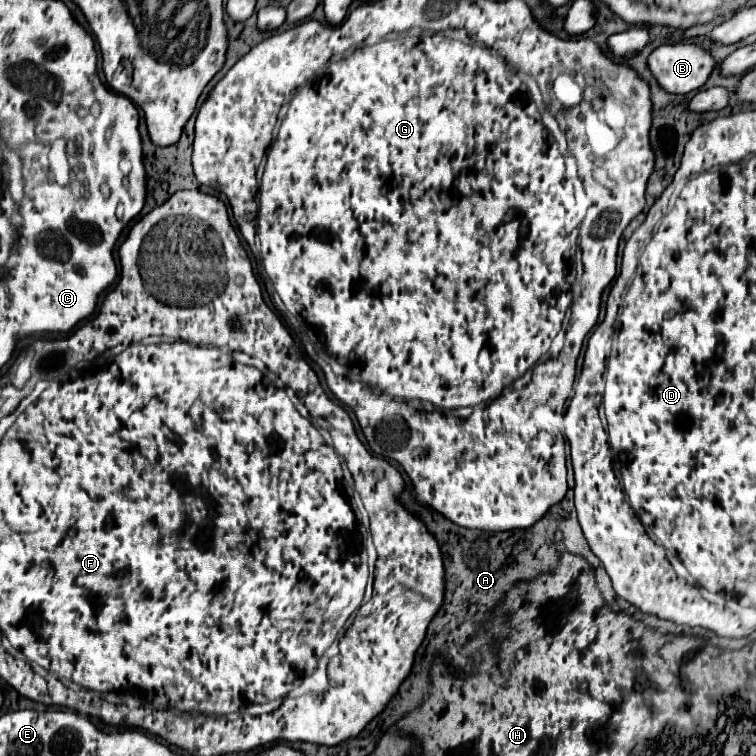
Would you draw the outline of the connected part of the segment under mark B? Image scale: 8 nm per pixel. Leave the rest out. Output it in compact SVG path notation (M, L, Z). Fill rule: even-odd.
M661 44L649 56L657 82L671 94L699 90L715 68L715 58L699 44Z

